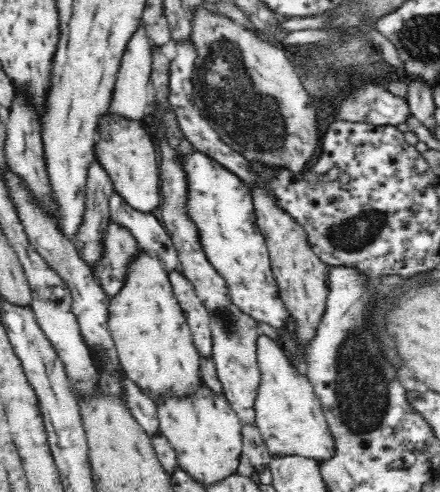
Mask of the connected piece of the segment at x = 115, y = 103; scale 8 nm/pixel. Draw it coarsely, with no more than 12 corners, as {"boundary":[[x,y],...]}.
{"boundary":[[142,22],[120,61],[109,112],[148,112],[151,47]]}

